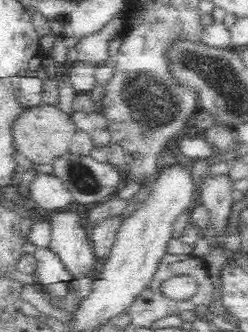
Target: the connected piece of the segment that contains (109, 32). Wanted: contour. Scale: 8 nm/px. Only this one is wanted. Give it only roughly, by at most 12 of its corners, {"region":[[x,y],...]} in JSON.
{"region":[[116,16],[75,47],[94,67],[111,63],[108,43],[120,29]]}

